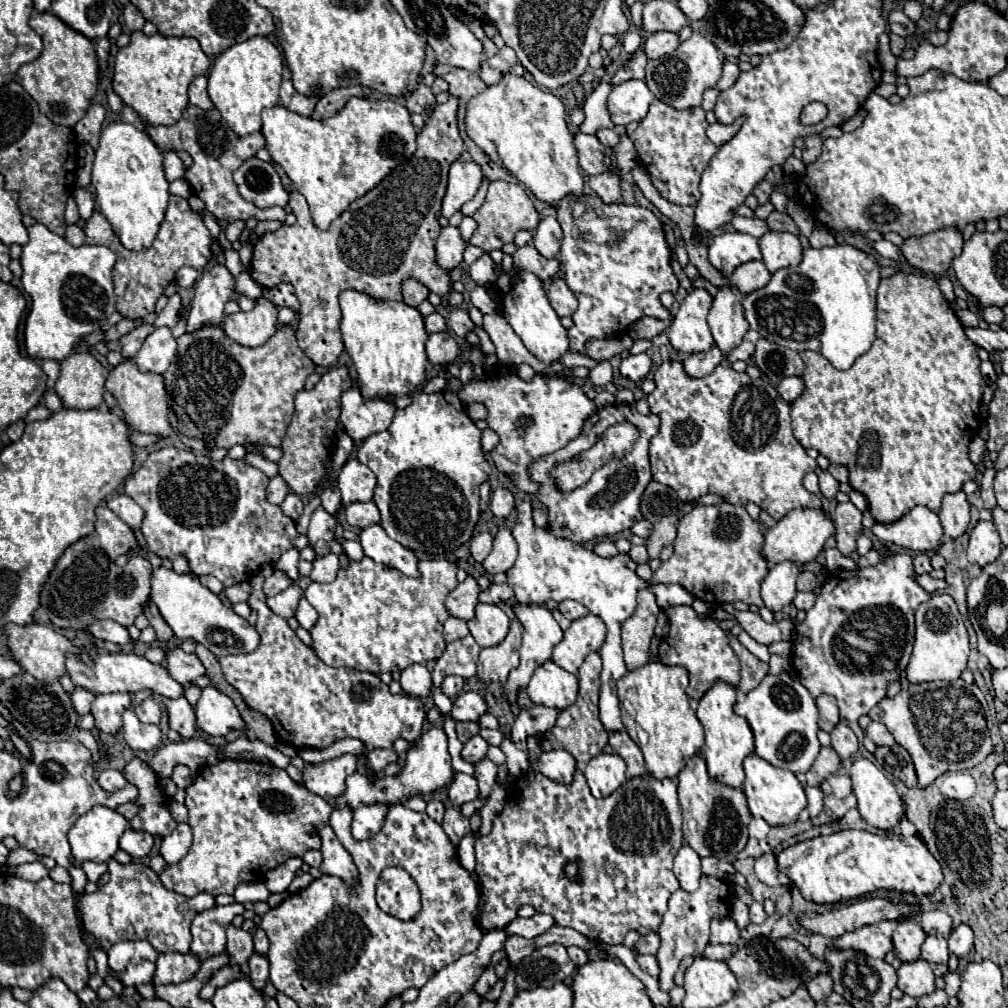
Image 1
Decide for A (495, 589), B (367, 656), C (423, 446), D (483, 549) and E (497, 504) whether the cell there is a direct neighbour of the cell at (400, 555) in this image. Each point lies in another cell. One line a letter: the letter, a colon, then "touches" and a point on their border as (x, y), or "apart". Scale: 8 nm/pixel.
A: apart
B: touches (394, 567)
C: touches (396, 540)
D: apart
E: apart

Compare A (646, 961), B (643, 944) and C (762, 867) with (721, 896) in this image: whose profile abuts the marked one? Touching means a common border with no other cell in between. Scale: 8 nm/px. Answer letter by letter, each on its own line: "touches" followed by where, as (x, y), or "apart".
A: touches (658, 965)
B: touches (659, 942)
C: apart

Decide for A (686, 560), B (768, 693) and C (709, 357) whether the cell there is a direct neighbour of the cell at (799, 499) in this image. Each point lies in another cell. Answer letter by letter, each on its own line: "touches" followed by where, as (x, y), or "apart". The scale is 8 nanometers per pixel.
A: touches (734, 504)
B: apart
C: touches (699, 376)

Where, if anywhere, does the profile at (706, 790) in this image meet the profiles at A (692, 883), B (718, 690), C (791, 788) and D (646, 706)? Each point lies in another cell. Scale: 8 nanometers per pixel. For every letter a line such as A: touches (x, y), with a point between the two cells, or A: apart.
A: touches (693, 849)
B: touches (715, 778)
C: touches (746, 802)
D: touches (685, 763)

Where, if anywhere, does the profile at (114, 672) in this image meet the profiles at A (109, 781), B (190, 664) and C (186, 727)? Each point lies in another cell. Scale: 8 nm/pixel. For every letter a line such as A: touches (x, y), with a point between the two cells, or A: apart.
A: apart
B: touches (174, 678)
C: touches (171, 697)

